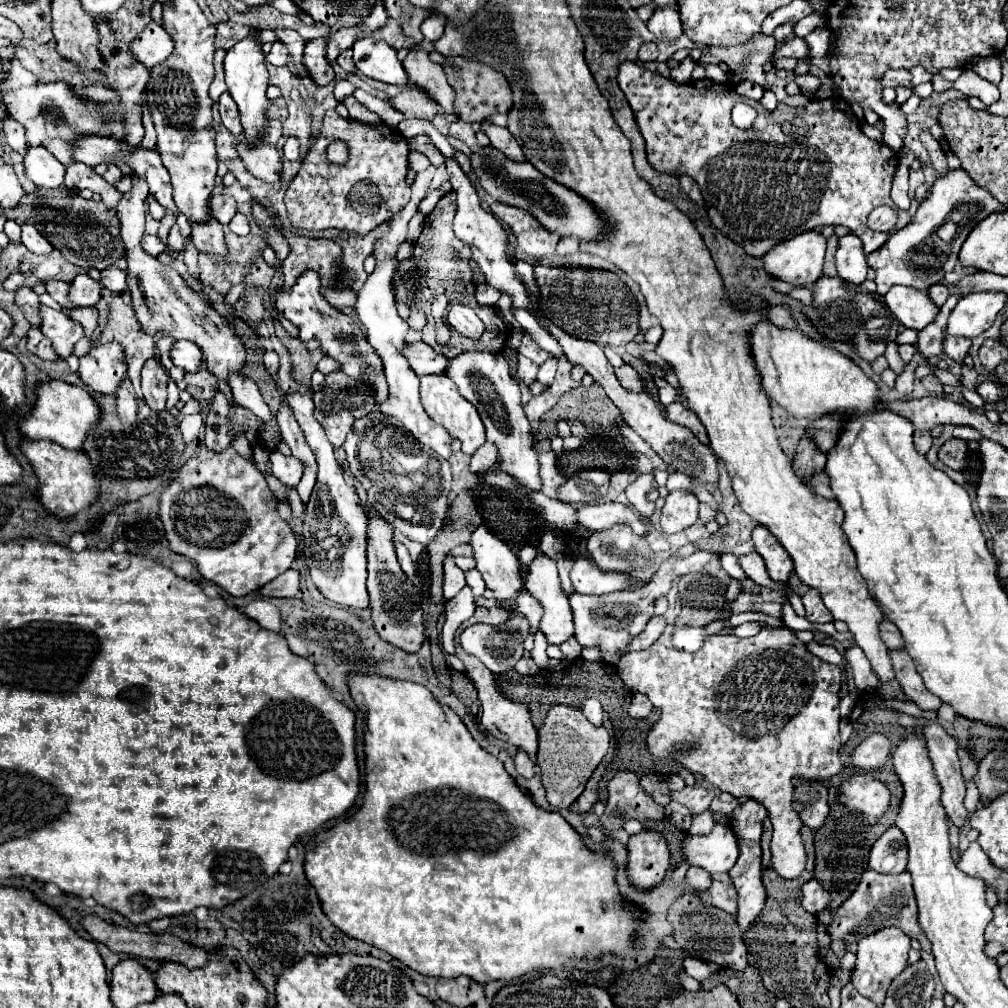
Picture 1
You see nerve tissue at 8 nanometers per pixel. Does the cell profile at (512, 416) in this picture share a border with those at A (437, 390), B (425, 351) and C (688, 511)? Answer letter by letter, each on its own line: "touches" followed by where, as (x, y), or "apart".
A: touches (470, 402)
B: touches (447, 367)
C: apart

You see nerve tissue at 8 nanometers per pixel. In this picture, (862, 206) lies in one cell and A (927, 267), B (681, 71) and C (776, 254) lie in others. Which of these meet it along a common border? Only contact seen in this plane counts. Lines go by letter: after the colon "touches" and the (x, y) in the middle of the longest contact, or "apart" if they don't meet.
A: touches (881, 246)
B: touches (682, 82)
C: touches (785, 240)

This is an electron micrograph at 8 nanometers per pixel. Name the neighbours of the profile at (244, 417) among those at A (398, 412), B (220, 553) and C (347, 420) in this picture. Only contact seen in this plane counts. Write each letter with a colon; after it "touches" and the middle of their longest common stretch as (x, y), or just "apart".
A: apart
B: touches (214, 449)
C: apart

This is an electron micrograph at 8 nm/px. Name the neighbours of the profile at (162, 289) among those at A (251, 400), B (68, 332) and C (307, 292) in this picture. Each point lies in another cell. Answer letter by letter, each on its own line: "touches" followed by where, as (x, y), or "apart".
A: touches (233, 374)
B: apart
C: apart

